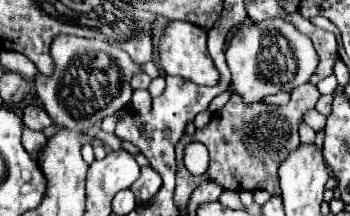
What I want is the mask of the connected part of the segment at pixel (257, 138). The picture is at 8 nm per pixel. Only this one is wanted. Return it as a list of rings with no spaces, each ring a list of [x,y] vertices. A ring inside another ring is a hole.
[[[304,83],[292,91],[290,103],[284,107],[266,103],[246,107],[238,95],[232,95],[230,101],[212,115],[208,125],[204,129],[196,129],[196,133],[190,137],[192,141],[202,141],[208,147],[210,165],[206,177],[232,191],[264,189],[272,195],[280,195],[276,177],[278,163],[284,159],[284,155],[288,155],[288,151],[294,151],[298,147],[298,123],[302,115],[316,105],[318,99],[320,91],[312,83]]]

